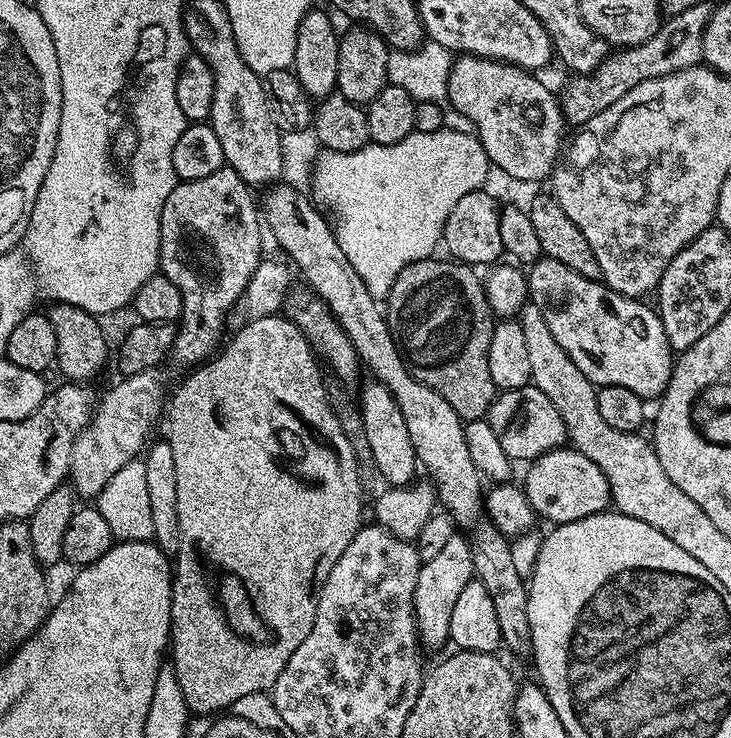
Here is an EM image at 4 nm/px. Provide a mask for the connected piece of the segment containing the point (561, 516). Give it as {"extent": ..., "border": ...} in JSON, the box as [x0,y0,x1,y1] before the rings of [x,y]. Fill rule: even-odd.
{"extent":[522,446,612,525],"border":[[[571,446],[552,448],[531,461],[527,468],[528,473],[525,474],[524,480],[522,479],[524,493],[537,517],[541,521],[549,520],[549,525],[569,524],[605,511],[612,504],[612,491],[610,482],[606,482],[606,474],[602,474],[602,470],[598,470],[598,466],[594,466],[594,462],[590,462],[590,458],[586,458],[586,454],[582,454],[577,448]]]}

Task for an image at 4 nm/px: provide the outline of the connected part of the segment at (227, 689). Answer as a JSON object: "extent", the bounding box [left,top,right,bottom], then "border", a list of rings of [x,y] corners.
{"extent":[162,314,364,717],"border":[[[277,314],[249,320],[244,327],[235,329],[234,335],[236,337],[232,341],[229,339],[211,359],[189,371],[192,373],[185,378],[184,385],[173,394],[169,404],[167,401],[168,417],[164,420],[162,432],[163,439],[167,440],[170,451],[174,453],[174,471],[178,474],[180,527],[180,545],[174,553],[172,573],[170,663],[177,675],[189,713],[207,717],[211,717],[212,712],[223,713],[234,702],[238,702],[238,698],[246,698],[255,692],[267,693],[278,682],[278,674],[286,670],[290,654],[294,654],[294,650],[298,650],[298,646],[306,642],[306,634],[310,634],[314,626],[322,586],[326,578],[330,578],[334,562],[342,558],[342,550],[350,546],[354,534],[361,528],[360,511],[364,508],[354,453],[331,410],[325,387],[326,379],[320,373],[318,357],[304,337],[304,331],[288,319],[287,315]]]}

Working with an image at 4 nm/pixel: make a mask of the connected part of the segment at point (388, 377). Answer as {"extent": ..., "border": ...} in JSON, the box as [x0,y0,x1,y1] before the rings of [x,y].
{"extent":[262,182,531,655],"border":[[[280,182],[275,186],[269,187],[265,191],[268,193],[265,194],[264,200],[262,196],[262,220],[266,225],[267,231],[268,228],[272,231],[272,236],[276,239],[277,246],[285,252],[283,255],[291,261],[295,271],[299,275],[300,272],[304,275],[304,280],[308,283],[305,285],[315,292],[320,297],[321,302],[332,311],[332,316],[339,322],[342,331],[350,338],[356,355],[360,357],[361,365],[364,365],[367,371],[369,368],[376,375],[373,377],[379,383],[384,384],[386,390],[390,390],[394,402],[398,402],[398,410],[402,410],[402,419],[406,422],[406,431],[410,433],[410,442],[414,442],[417,461],[422,465],[423,471],[425,468],[432,475],[430,480],[436,489],[439,503],[442,505],[443,511],[452,517],[453,525],[457,529],[472,528],[480,519],[482,520],[481,524],[476,528],[476,533],[470,536],[472,570],[475,579],[480,580],[482,586],[486,586],[486,590],[494,602],[495,617],[498,619],[503,645],[506,648],[508,646],[516,654],[527,655],[531,651],[528,584],[524,578],[518,576],[517,569],[513,563],[512,545],[509,537],[503,536],[495,524],[485,518],[486,492],[483,487],[480,489],[482,475],[474,466],[474,461],[470,458],[470,451],[466,446],[465,421],[460,419],[460,415],[456,413],[454,406],[450,406],[450,402],[446,402],[446,398],[442,398],[442,394],[438,394],[438,390],[430,390],[430,386],[418,382],[418,378],[414,378],[414,374],[410,374],[410,370],[404,364],[403,358],[400,357],[400,351],[394,342],[392,331],[388,328],[386,312],[382,307],[381,301],[372,297],[366,282],[362,282],[362,278],[358,278],[358,270],[354,270],[354,266],[350,266],[350,261],[346,259],[346,254],[342,254],[342,246],[338,246],[333,225],[326,219],[325,213],[305,193],[304,197],[298,189],[291,188],[290,185],[284,183]]]}

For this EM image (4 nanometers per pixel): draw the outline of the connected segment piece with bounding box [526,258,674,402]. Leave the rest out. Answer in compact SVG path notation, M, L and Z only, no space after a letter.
M547 258L531 265L526 275L531 303L542 310L542 318L546 318L546 326L550 326L558 346L570 354L570 362L574 362L574 366L586 374L590 383L597 386L626 386L646 402L663 396L672 377L674 353L660 321L660 313L651 303L643 304L643 299L624 296L600 280L582 278L582 274L570 270L570 266L562 266L562 262Z

